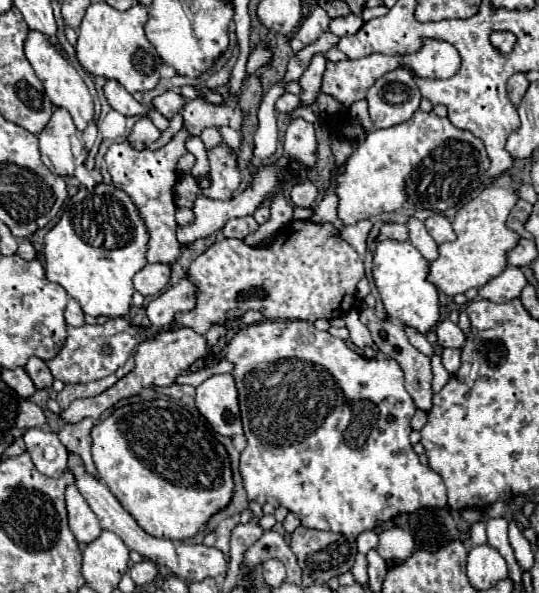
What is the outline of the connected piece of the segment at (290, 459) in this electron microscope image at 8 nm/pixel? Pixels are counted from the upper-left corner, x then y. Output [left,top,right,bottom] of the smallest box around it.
[225,321,447,541]

